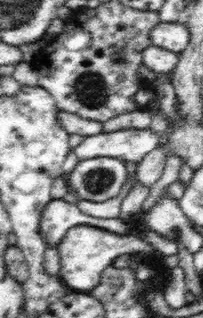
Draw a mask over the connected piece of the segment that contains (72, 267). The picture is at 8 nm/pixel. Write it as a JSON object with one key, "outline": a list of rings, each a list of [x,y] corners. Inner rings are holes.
{"outline":[[[78,225],[68,229],[57,248],[61,265],[58,276],[67,285],[68,290],[73,291],[89,292],[94,289],[99,284],[101,273],[112,266],[117,257],[127,257],[132,253],[162,256],[163,263],[168,268],[178,265],[178,254],[164,256],[150,243],[130,232],[121,235],[90,225]]]}

